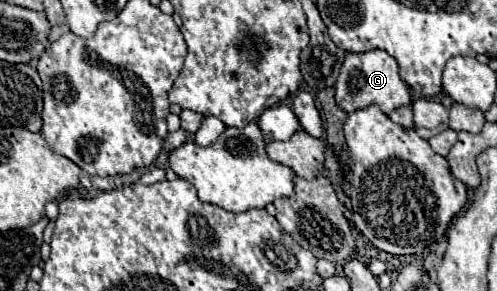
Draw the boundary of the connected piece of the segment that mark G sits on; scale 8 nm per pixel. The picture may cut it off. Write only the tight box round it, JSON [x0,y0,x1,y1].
[335,50,411,114]

